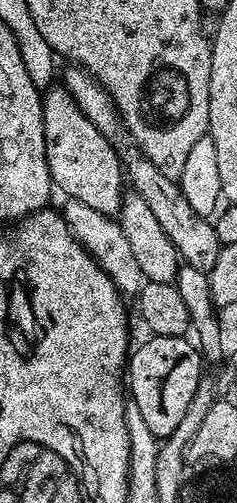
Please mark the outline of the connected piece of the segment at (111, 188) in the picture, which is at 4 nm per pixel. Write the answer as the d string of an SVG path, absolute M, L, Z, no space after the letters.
M53 84L44 91L43 124L45 125L45 155L49 174L58 191L69 194L70 199L91 204L95 212L116 215L121 209L123 193L123 162L113 149L114 143L108 142L99 132L92 120L79 108L64 85Z

